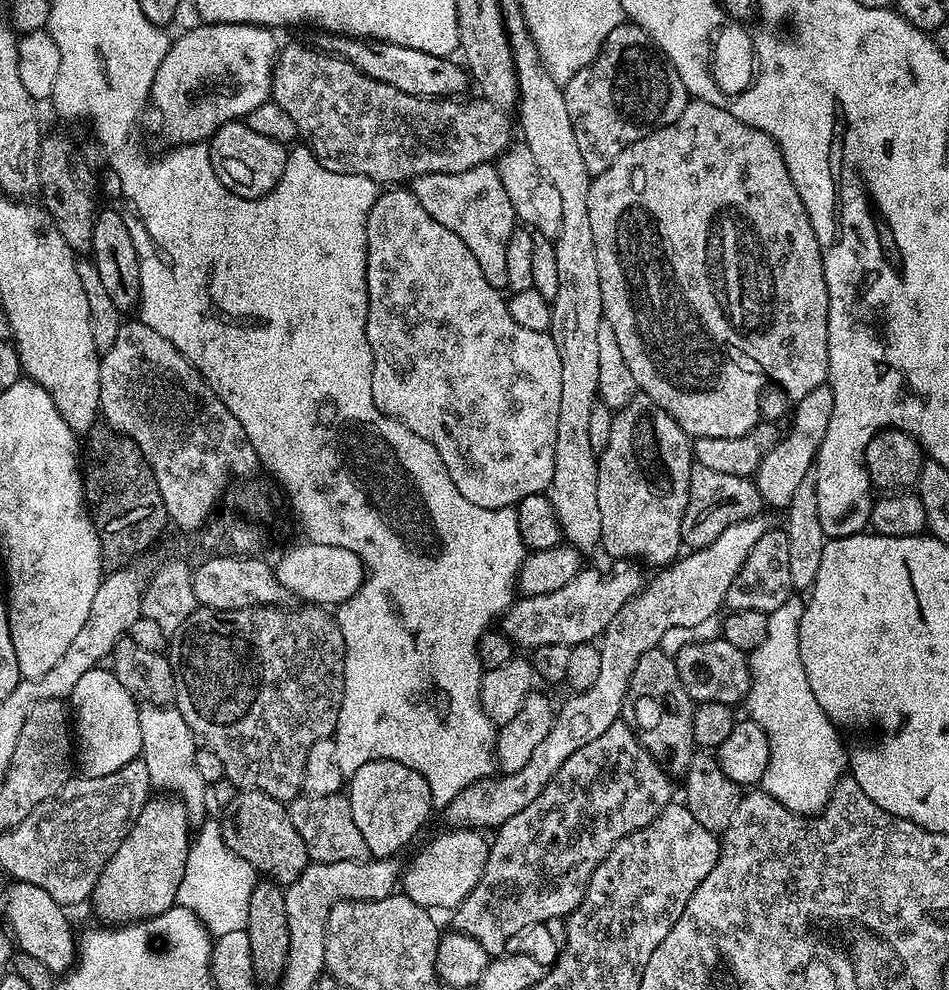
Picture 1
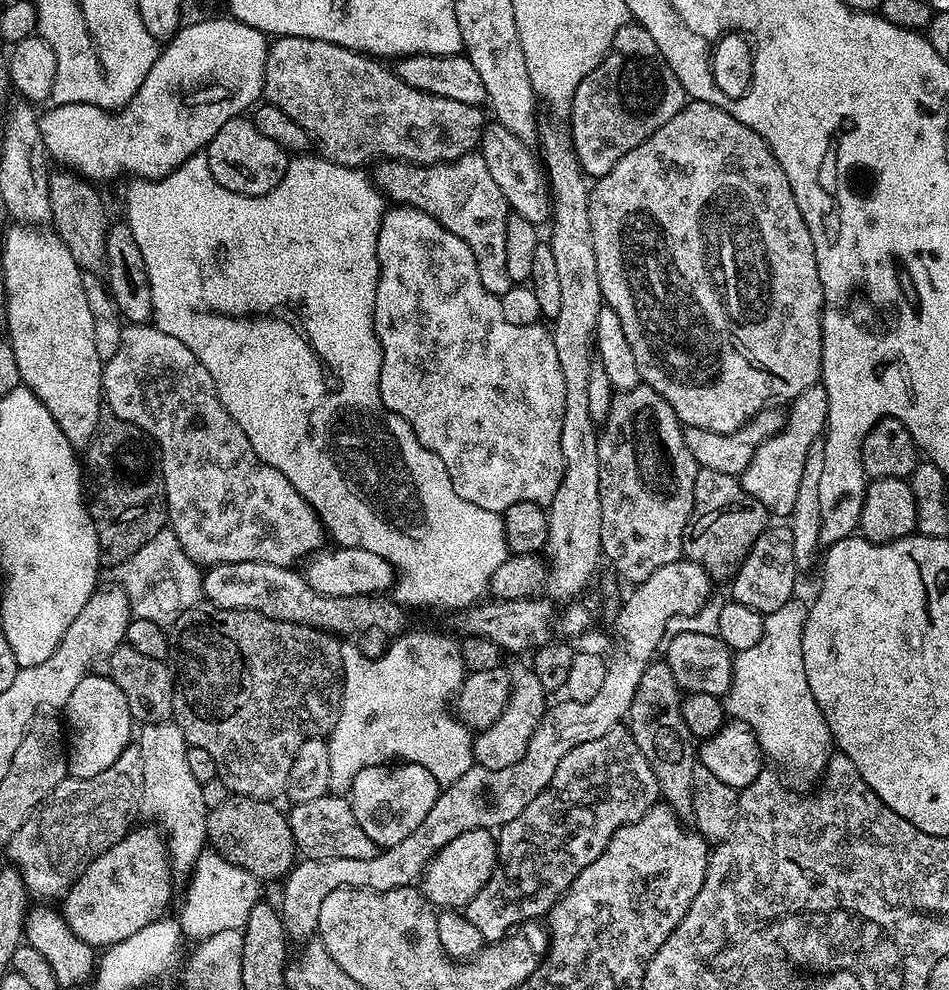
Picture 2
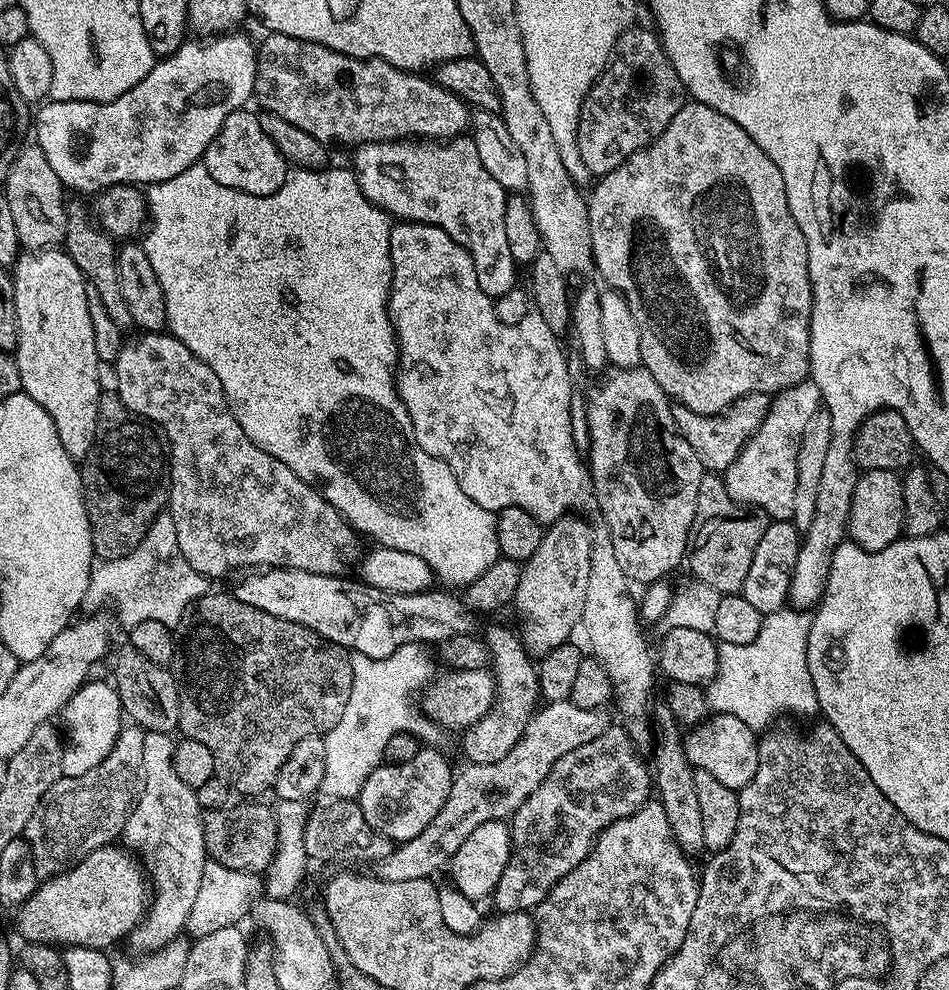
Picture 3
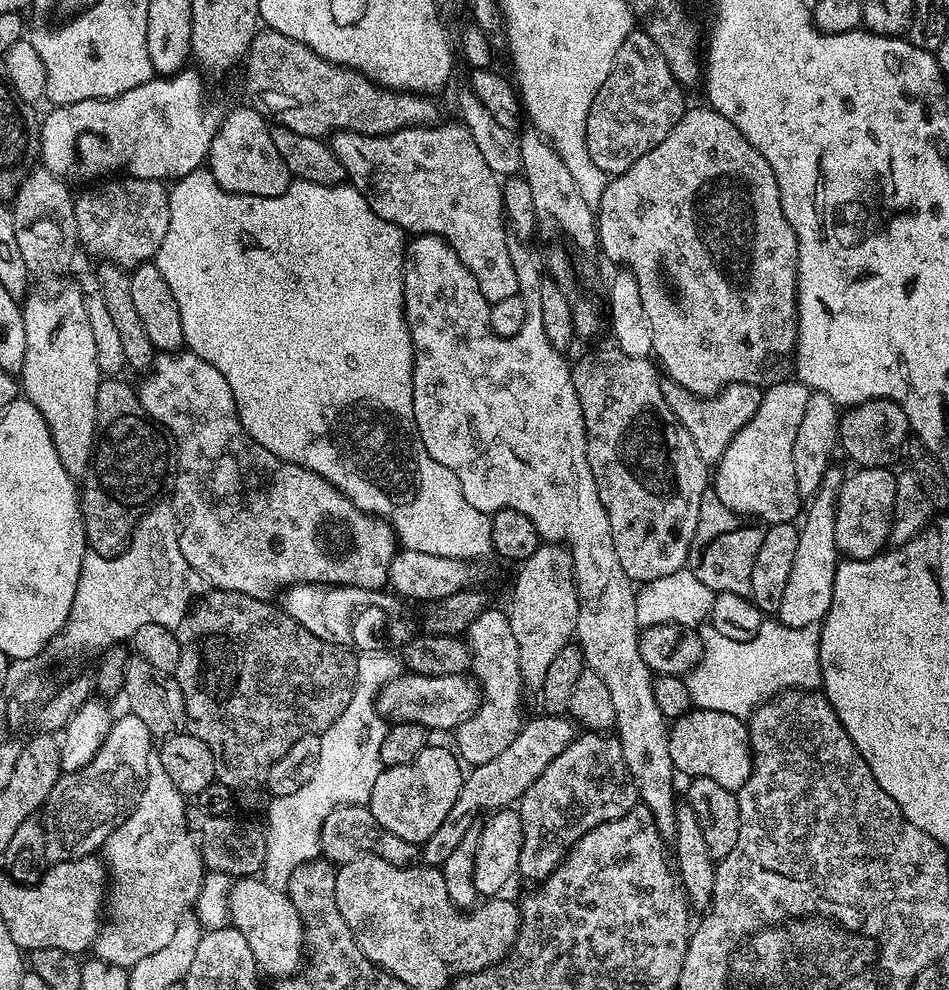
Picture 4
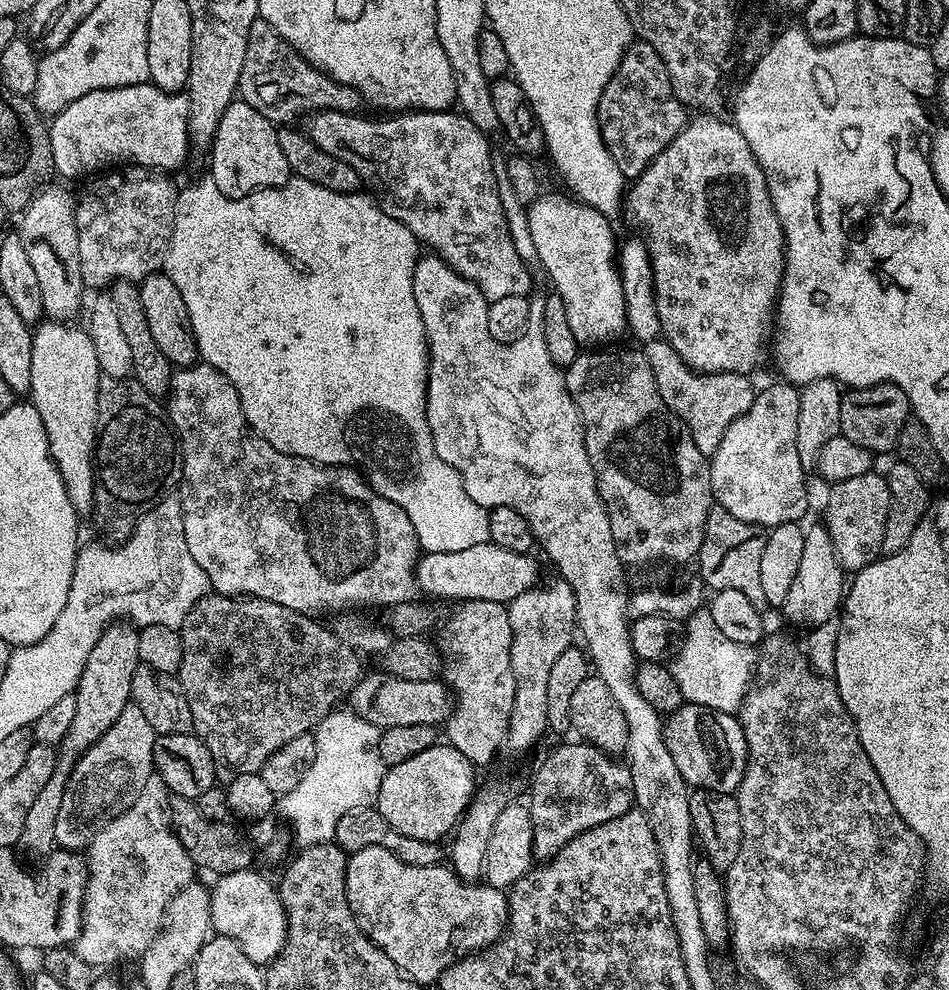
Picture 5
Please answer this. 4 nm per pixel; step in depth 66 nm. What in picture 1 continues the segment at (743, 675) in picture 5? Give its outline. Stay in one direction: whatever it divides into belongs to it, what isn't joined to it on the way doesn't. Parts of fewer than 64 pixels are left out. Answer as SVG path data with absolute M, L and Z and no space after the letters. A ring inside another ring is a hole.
M793 594L789 600L782 602L778 610L768 613L768 637L762 646L758 646L748 656L748 667L752 669L752 685L746 697L747 715L766 734L770 742L770 762L766 774L761 778L759 787L768 792L782 806L792 812L801 814L819 814L828 804L836 783L845 775L850 764L850 756L844 752L840 741L841 729L832 723L831 718L818 706L814 690L810 690L810 678L806 678L806 666L802 666L802 654L798 650L798 630L802 622L805 601Z

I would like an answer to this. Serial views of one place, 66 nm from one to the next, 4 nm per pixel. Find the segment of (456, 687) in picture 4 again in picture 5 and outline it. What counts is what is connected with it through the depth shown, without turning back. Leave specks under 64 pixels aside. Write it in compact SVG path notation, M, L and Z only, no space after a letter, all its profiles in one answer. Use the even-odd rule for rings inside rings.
M377 670L361 675L350 694L350 708L375 728L385 729L390 726L414 726L430 724L440 726L448 719L450 711L450 692L439 679L410 682L406 678L391 676L389 672Z

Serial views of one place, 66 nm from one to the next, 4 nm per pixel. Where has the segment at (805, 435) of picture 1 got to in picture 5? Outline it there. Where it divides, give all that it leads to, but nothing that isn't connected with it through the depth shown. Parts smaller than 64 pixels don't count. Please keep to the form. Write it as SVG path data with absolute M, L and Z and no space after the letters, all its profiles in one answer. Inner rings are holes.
M787 382L779 383L769 388L761 387L750 408L726 426L726 432L722 434L718 448L712 452L708 466L713 501L734 514L734 518L754 524L760 530L803 521L804 511L808 508L808 488L804 485L806 466L800 461L796 445L800 388Z

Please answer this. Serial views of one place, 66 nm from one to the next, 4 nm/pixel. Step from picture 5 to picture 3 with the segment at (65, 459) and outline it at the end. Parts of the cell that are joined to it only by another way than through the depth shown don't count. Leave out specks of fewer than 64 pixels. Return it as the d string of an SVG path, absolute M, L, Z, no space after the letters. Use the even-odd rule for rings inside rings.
M59 247L21 251L20 257L10 269L12 278L12 305L18 322L14 355L18 362L18 374L22 374L20 387L50 418L54 418L54 430L66 449L66 454L77 462L87 458L94 446L95 428L98 426L100 371L102 365L94 350L94 326L90 326L90 306L86 302L86 290L90 287L84 272L69 258L67 251Z

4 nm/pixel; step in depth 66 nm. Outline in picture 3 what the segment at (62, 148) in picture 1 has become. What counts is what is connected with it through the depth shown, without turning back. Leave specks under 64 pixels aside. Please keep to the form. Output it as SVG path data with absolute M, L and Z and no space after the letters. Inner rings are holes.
M69 203L68 229L64 235L63 247L66 249L69 258L77 264L84 272L84 279L89 285L98 290L98 298L102 298L102 306L106 306L106 314L114 321L114 326L121 330L128 330L133 327L130 316L130 306L126 306L126 298L122 296L122 282L120 281L120 266L116 262L117 245L113 237L108 235L100 224L80 204Z

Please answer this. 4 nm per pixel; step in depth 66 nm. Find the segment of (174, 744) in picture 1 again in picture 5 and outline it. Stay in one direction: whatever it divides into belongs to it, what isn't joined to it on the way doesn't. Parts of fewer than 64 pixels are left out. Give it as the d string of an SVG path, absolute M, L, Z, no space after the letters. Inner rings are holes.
M152 775L142 794L138 794L134 806L97 832L86 849L88 885L84 891L84 924L80 928L74 950L78 958L91 964L93 969L104 970L100 968L118 960L128 960L131 956L132 959L140 957L160 933L164 915L174 894L193 883L194 865L176 829L170 823L169 804L168 787L160 776Z

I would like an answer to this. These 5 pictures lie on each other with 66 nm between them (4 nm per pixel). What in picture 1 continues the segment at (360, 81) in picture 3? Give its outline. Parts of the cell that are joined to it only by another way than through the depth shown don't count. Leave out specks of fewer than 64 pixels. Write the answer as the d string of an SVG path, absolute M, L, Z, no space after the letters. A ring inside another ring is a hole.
M288 44L279 49L272 68L270 98L290 114L301 137L312 139L311 147L318 153L322 166L334 174L358 174L362 178L370 178L377 186L400 186L422 174L458 174L479 164L492 164L513 143L514 124L508 121L509 113L489 100L402 94L402 90L394 90L394 86L386 86L386 82L378 82L362 74L362 70L340 56L325 55L313 48L304 44Z

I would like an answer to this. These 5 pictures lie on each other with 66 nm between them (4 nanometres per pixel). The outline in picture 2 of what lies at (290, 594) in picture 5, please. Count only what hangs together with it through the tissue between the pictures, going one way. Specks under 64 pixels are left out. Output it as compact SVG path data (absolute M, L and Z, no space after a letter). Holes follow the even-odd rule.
M151 323L128 324L120 332L122 337L114 358L103 361L102 396L109 413L156 439L160 447L158 471L168 496L168 524L191 560L201 566L257 560L287 568L321 551L326 533L320 516L290 486L286 474L274 470L274 466L254 454L250 438L242 434L242 426L222 406L218 390L214 390L214 378L210 378L206 366L178 338L158 331Z

